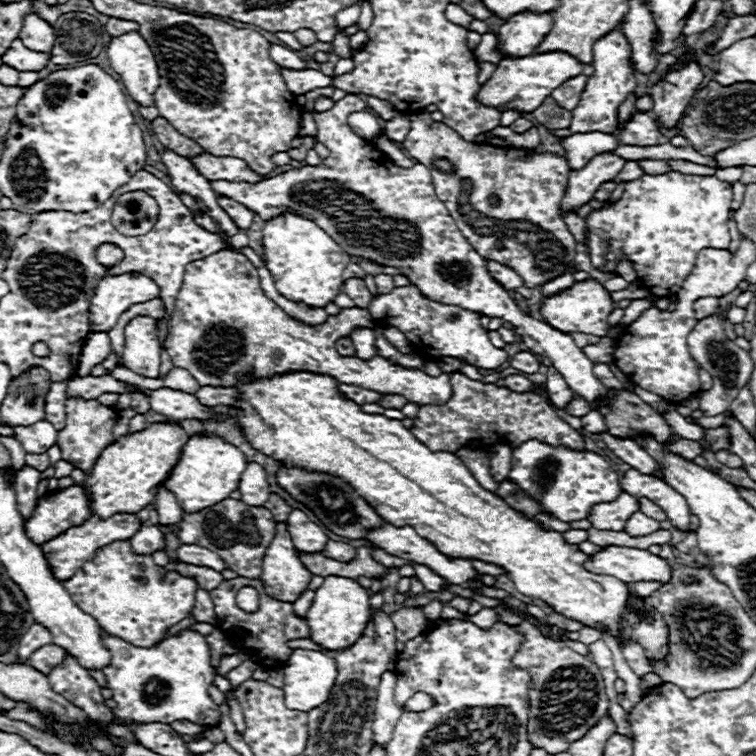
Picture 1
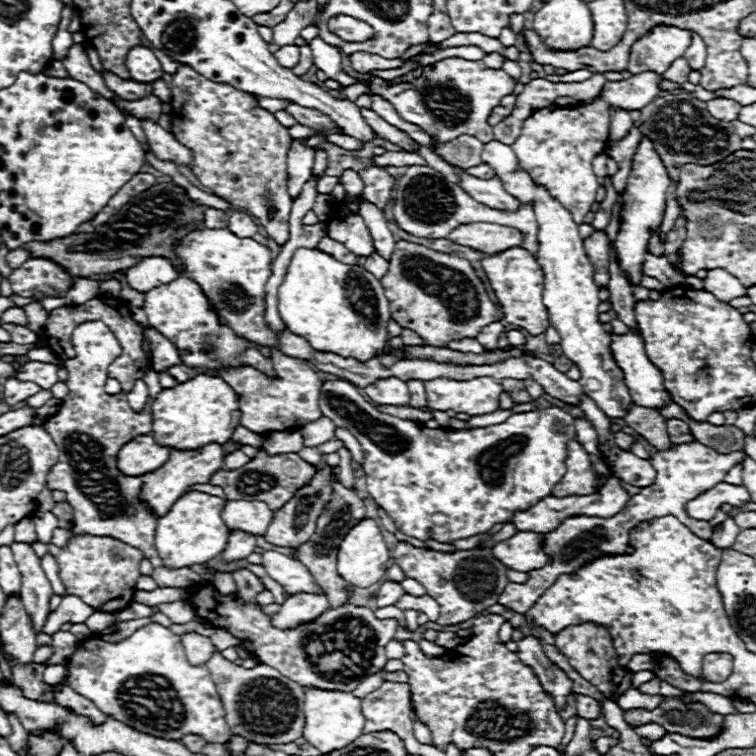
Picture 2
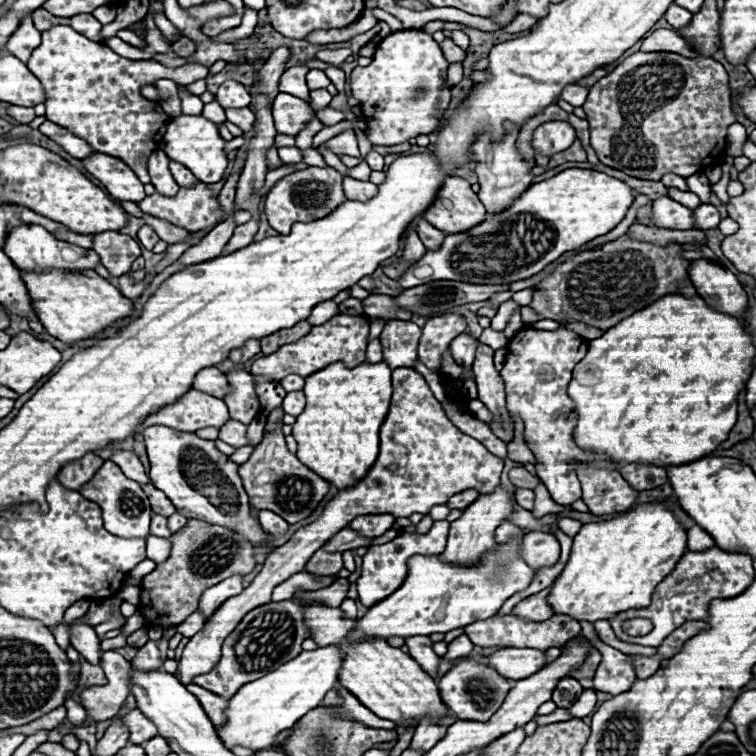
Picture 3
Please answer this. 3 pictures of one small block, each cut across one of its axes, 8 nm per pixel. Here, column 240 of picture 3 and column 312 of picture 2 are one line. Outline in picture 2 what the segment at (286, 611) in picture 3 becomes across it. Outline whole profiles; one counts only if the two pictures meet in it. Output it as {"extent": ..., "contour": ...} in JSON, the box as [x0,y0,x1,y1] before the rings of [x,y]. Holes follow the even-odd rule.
{"extent":[186,568,398,692],"contour":[[[240,568],[234,572],[234,582],[238,592],[226,596],[212,584],[198,584],[190,588],[186,602],[192,606],[196,616],[212,622],[212,626],[222,628],[236,638],[242,638],[242,646],[250,654],[254,654],[262,664],[276,668],[282,676],[298,682],[300,686],[354,692],[362,678],[384,668],[384,648],[398,630],[398,622],[394,618],[380,620],[370,608],[346,602],[338,608],[326,610],[326,614],[320,614],[314,622],[290,630],[278,630],[272,626],[272,616],[262,612],[256,602],[258,592],[264,590],[260,578],[248,568]]]}

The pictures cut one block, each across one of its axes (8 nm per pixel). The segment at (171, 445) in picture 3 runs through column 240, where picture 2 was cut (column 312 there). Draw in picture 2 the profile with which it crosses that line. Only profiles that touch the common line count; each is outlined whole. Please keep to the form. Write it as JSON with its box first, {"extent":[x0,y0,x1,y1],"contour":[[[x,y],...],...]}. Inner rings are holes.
{"extent":[264,466,338,548],"contour":[[[316,466],[316,468],[318,468],[318,472],[312,478],[310,486],[298,490],[298,494],[286,506],[282,506],[280,510],[274,512],[274,518],[272,518],[266,534],[264,534],[266,542],[270,542],[274,546],[284,546],[284,548],[296,548],[298,544],[308,542],[312,538],[312,534],[316,532],[316,520],[318,520],[322,508],[326,506],[326,502],[330,500],[330,494],[332,494],[332,486],[330,486],[328,478],[336,480],[336,474],[338,474],[338,468],[330,468],[330,466],[326,466],[326,468]]]}

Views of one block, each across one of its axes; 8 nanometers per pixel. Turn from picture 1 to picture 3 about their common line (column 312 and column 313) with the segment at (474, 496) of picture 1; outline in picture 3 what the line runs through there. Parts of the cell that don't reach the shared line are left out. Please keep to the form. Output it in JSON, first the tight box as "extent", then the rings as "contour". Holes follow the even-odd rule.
{"extent":[292,362,392,488],"contour":[[[334,362],[316,374],[306,376],[306,408],[292,426],[298,442],[298,458],[320,478],[336,488],[354,486],[374,466],[379,453],[379,431],[392,398],[392,380],[386,362],[346,368]]]}

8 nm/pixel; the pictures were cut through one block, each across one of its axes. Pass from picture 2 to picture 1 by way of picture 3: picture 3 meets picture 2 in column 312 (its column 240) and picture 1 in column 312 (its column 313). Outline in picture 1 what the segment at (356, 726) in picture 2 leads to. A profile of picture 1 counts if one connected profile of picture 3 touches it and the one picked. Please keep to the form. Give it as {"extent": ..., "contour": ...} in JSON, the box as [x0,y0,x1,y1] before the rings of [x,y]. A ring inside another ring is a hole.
{"extent":[282,648,338,712],"contour":[[[296,648],[292,652],[292,656],[286,660],[282,672],[284,672],[282,690],[286,692],[284,702],[290,710],[300,710],[300,712],[310,712],[312,708],[324,704],[328,700],[328,694],[338,676],[334,658],[330,658],[322,652],[316,652],[316,650],[302,650],[302,648]]]}

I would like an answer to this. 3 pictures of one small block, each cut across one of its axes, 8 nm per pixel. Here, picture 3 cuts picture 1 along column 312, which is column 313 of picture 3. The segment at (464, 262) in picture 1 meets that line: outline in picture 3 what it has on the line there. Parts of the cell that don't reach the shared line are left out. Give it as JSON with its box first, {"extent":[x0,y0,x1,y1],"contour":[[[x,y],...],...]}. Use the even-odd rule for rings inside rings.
{"extent":[264,92,346,234],"contour":[[[282,92],[274,98],[272,116],[276,118],[278,134],[296,136],[314,118],[314,110],[304,100]],[[308,166],[302,172],[284,176],[272,186],[264,200],[264,214],[278,234],[288,234],[294,222],[314,222],[314,218],[324,218],[330,214],[330,210],[334,210],[334,206],[340,206],[342,202],[346,202],[346,196],[342,192],[342,174],[330,166]]]}

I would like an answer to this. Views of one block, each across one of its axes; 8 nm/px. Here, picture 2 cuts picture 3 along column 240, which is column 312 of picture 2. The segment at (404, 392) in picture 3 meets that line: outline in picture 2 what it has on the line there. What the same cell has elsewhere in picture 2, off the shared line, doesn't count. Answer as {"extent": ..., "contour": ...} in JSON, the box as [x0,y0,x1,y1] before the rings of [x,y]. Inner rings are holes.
{"extent":[272,592,330,628],"contour":[[[308,592],[294,594],[282,604],[280,612],[272,616],[272,624],[276,628],[294,628],[298,624],[312,622],[314,618],[318,618],[318,614],[322,614],[328,608],[330,602],[326,594],[308,594]]]}

